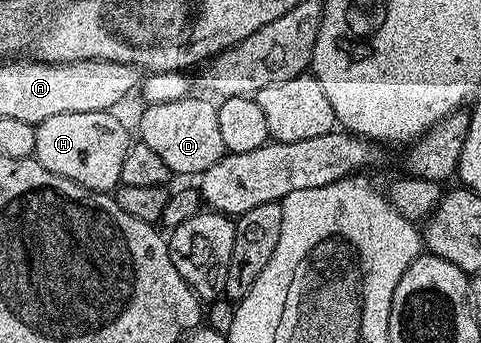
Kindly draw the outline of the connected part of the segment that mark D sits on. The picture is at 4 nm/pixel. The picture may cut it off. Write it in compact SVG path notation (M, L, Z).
M189 97L165 103L149 103L140 115L139 142L150 145L150 149L154 149L154 153L166 161L173 176L199 177L226 154L218 129L217 104L211 98L203 98Z

